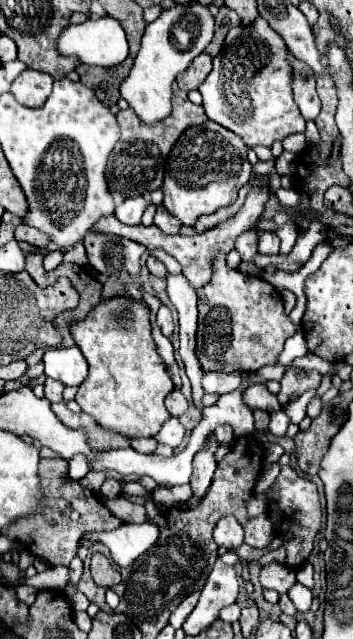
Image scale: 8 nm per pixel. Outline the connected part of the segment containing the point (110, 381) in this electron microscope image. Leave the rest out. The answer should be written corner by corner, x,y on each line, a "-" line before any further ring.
111,298
95,306
85,320
71,326
71,336
89,362
89,376
75,396
81,410
123,436
155,436
171,418
163,402
173,390
173,382
151,338
149,310
129,298

